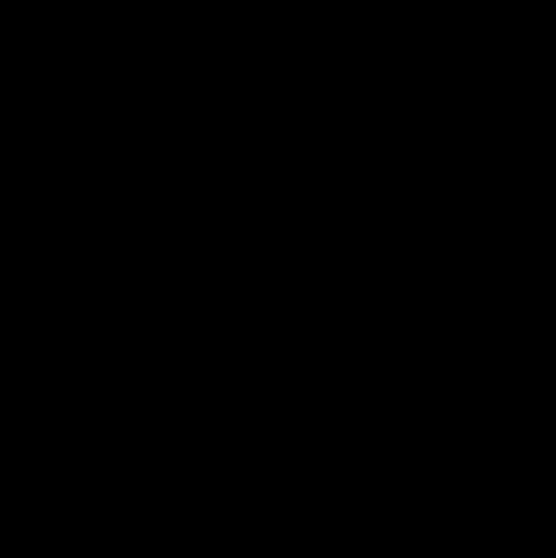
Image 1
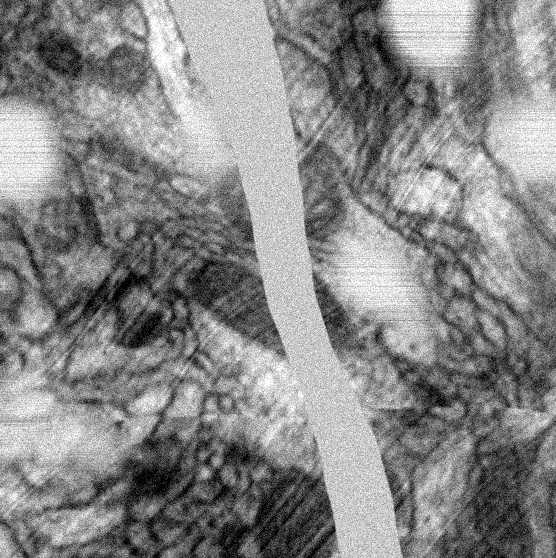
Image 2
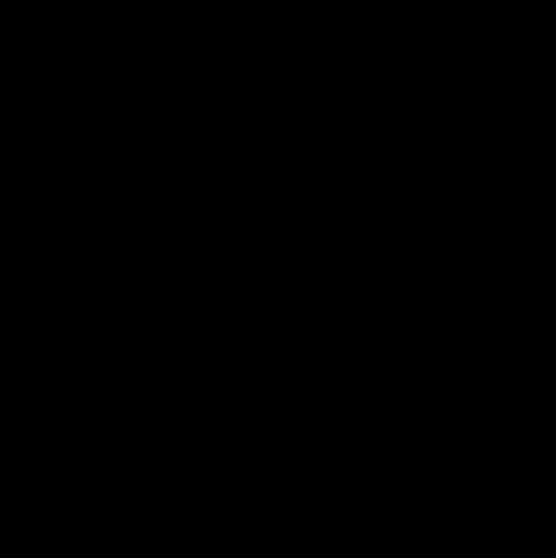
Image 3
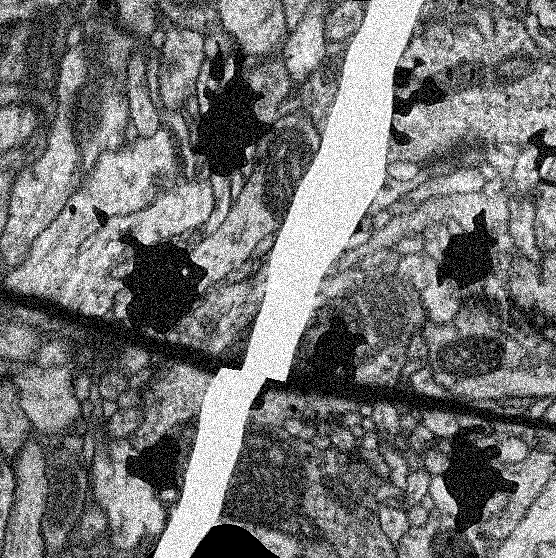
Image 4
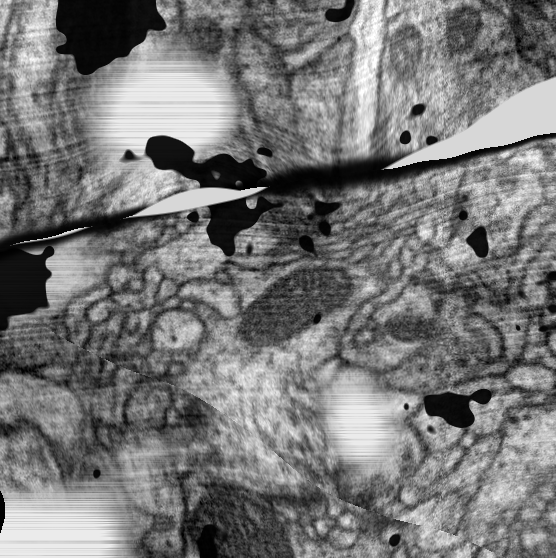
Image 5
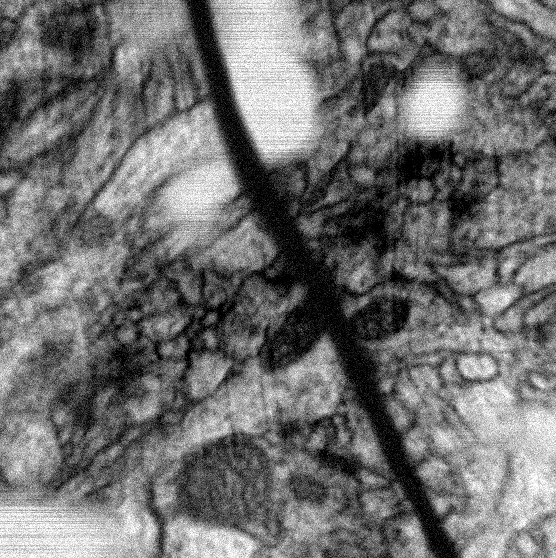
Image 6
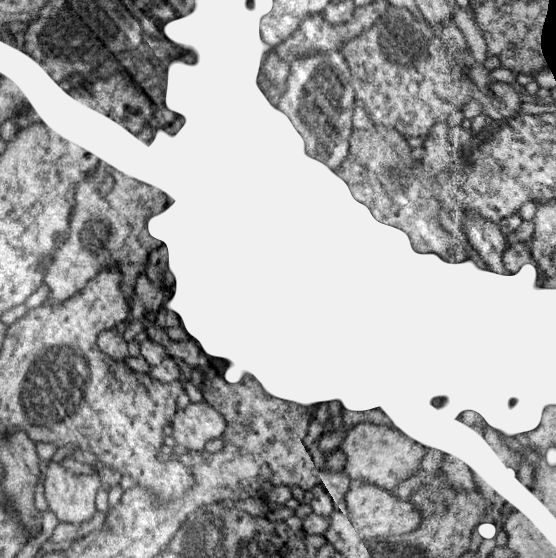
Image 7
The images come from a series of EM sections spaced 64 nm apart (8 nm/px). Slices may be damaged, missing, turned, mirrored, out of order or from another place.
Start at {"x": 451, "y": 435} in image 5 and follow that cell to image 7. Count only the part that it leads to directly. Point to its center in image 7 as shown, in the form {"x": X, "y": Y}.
{"x": 383, "y": 191}

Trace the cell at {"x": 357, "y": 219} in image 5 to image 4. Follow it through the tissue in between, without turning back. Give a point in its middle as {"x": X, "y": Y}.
{"x": 463, "y": 180}

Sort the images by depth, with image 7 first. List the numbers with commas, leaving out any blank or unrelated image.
7, 6, 4, 2, 5

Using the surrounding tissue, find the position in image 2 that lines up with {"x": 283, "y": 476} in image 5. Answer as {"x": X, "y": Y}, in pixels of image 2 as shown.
{"x": 260, "y": 436}

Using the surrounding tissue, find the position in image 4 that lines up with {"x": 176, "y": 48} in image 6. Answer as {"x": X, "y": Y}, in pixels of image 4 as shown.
{"x": 114, "y": 65}

